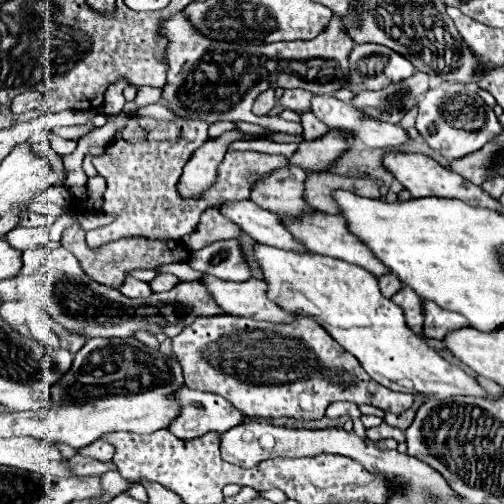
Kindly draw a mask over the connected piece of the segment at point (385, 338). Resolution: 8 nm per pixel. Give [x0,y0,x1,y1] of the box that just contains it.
[252,243,486,401]

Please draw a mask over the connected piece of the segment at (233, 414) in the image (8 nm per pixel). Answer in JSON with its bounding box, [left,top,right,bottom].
[170,387,244,435]

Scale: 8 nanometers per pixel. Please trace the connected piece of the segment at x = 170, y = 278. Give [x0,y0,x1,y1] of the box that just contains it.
[150,275,180,293]

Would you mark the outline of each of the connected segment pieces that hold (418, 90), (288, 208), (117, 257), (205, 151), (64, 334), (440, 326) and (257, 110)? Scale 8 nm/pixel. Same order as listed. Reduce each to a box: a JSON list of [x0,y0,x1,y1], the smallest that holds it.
[[354,73,428,123],[250,163,310,215],[64,227,188,287],[178,129,260,197],[52,321,86,353],[424,301,468,339],[252,89,276,115]]

